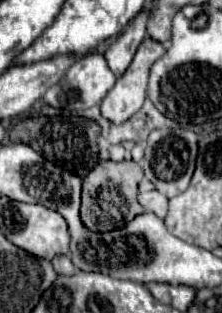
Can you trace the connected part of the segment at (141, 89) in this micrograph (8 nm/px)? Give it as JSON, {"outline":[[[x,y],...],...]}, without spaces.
{"outline":[[[146,37],[140,43],[130,67],[116,79],[116,85],[108,91],[108,95],[100,103],[100,113],[108,121],[120,125],[142,107],[146,99],[150,65],[158,57],[162,57],[162,53],[164,53],[162,43],[150,37]]]}

